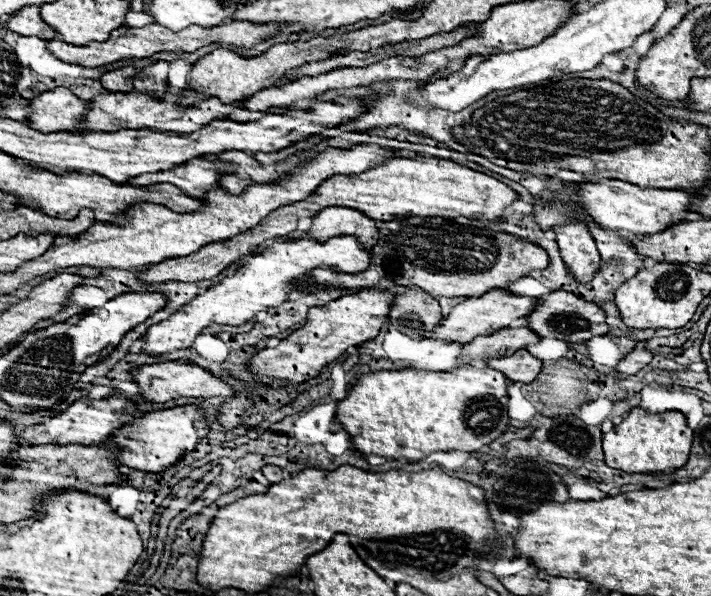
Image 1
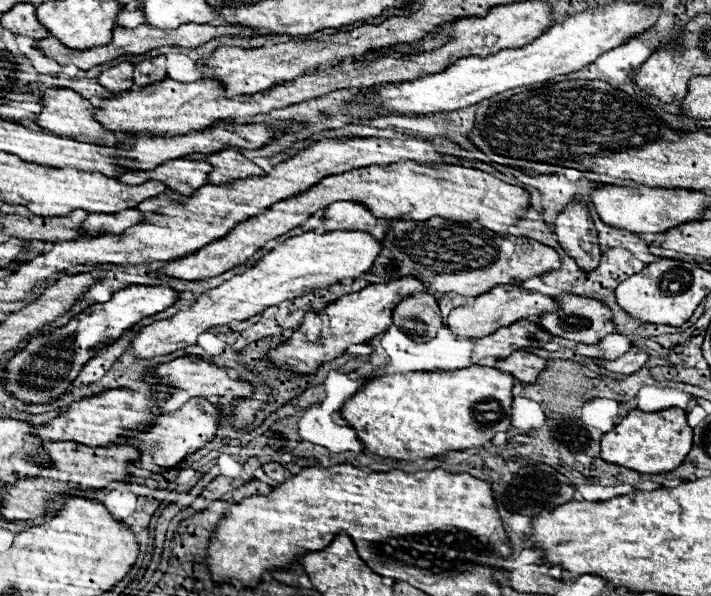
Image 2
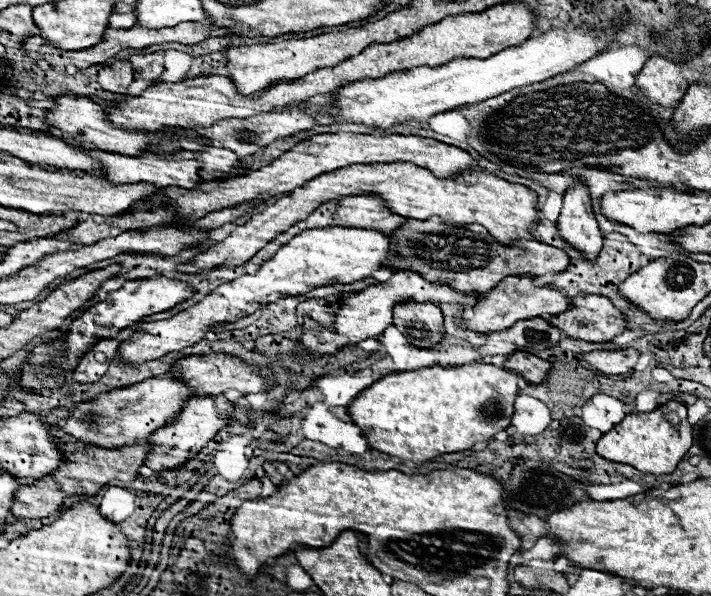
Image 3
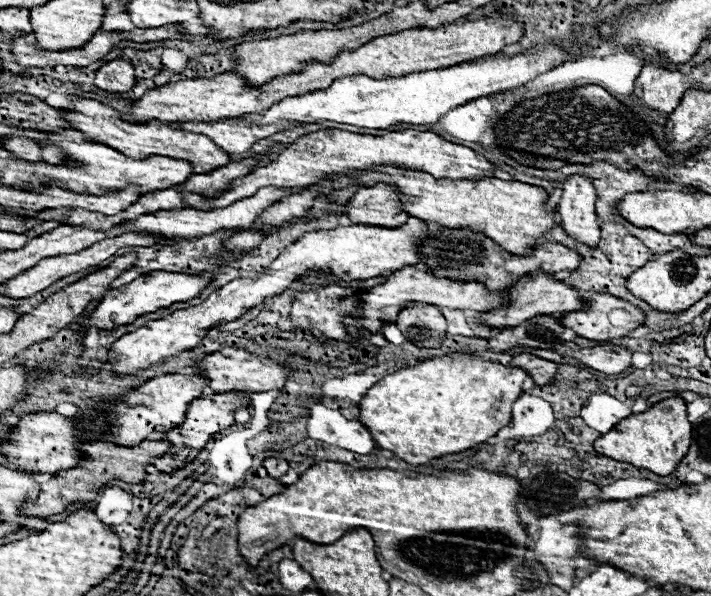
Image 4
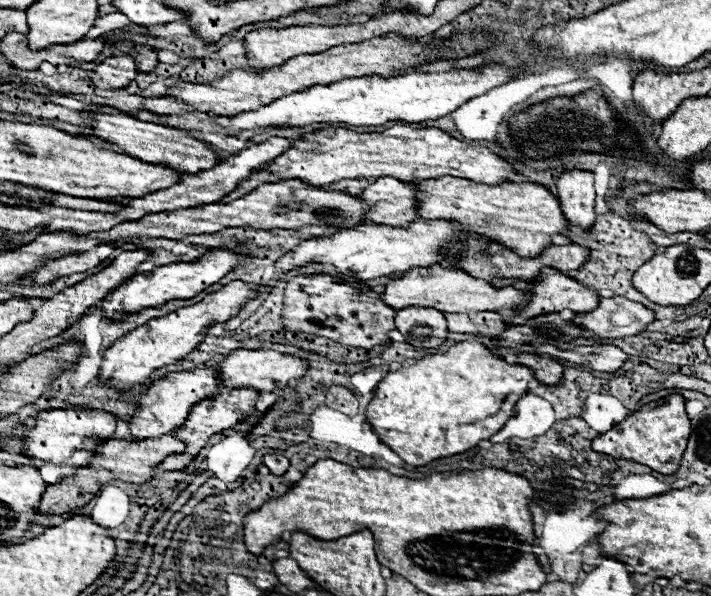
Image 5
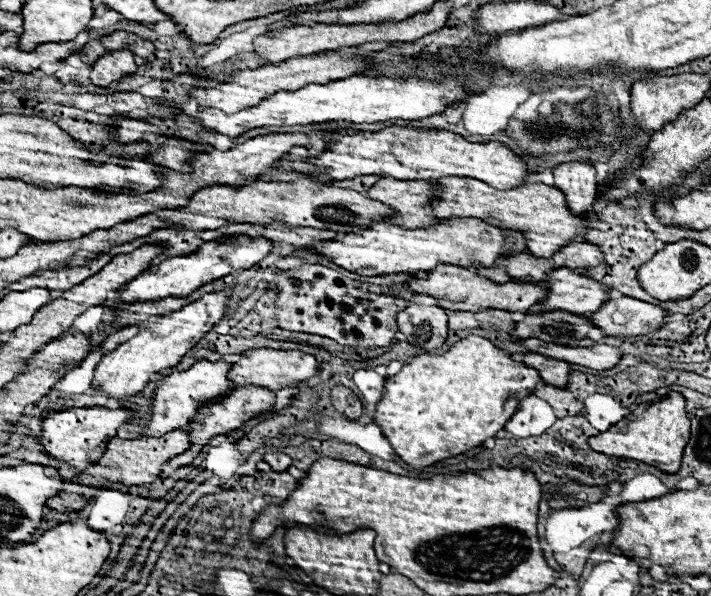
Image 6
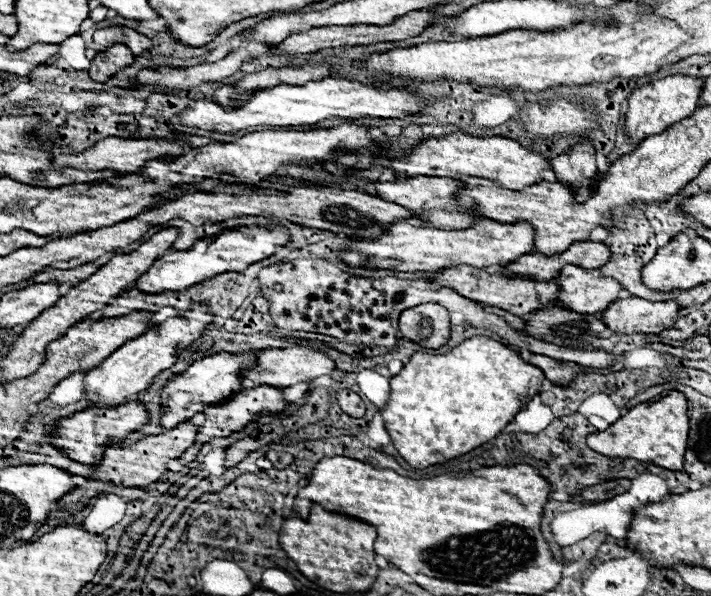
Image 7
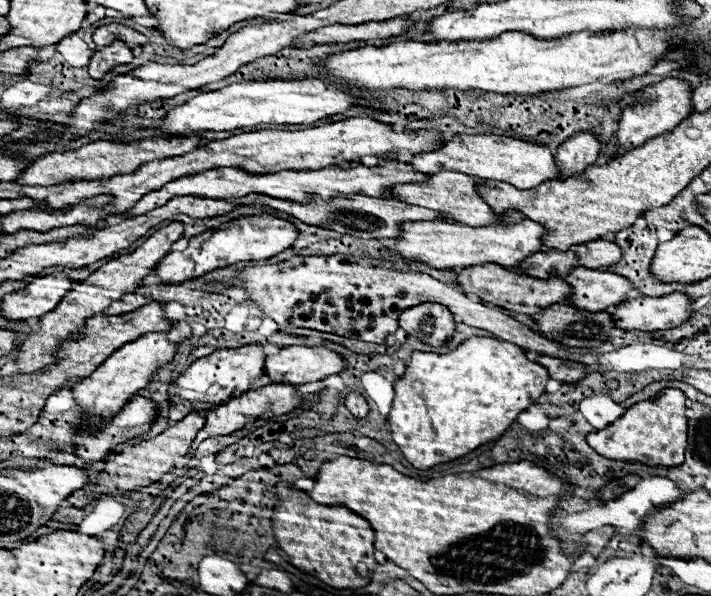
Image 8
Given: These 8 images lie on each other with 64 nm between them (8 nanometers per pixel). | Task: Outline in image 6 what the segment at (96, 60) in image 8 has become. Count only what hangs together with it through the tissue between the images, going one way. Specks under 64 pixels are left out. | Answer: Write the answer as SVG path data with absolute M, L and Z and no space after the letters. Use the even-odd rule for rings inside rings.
M118 50L104 54L90 72L90 78L96 86L108 88L112 82L122 80L128 74L134 74L138 66L134 64L134 54L130 50Z

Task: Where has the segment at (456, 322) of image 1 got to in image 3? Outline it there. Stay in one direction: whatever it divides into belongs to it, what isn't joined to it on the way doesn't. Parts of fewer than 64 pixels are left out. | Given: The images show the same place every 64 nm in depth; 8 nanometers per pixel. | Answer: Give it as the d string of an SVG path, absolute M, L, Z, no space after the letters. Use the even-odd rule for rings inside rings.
M508 276L506 280L502 280L502 284L498 284L490 292L478 296L478 304L472 308L472 316L470 316L470 312L460 316L460 326L466 330L472 330L472 332L478 332L478 334L488 334L488 332L496 332L500 328L510 328L516 320L552 316L552 314L564 312L564 308L568 308L568 300L570 300L568 296L564 296L552 288L534 286L532 280L534 278Z

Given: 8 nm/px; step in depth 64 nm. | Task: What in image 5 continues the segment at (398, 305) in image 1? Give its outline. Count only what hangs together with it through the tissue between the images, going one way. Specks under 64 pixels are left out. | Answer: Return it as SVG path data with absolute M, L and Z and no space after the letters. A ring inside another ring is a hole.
M408 306L396 312L396 328L404 334L406 342L416 348L438 348L446 336L446 320L436 308Z

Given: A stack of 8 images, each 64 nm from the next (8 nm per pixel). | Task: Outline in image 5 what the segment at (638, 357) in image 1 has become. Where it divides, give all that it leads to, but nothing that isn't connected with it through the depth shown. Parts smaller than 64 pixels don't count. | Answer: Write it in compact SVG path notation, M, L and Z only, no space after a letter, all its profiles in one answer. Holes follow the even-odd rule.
M532 344L540 352L554 356L558 360L568 360L574 364L590 366L598 372L616 372L624 366L624 362L630 358L626 352L622 352L618 346L612 344L598 344L598 346L576 346L574 350L558 350L550 344Z

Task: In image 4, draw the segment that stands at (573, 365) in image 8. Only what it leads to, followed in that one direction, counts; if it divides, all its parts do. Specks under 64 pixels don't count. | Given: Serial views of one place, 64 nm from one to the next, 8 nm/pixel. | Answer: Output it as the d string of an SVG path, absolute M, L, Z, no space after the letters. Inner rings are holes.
M516 354L510 362L510 366L522 368L536 384L548 384L552 382L554 374L556 374L556 364L542 360L534 354Z

